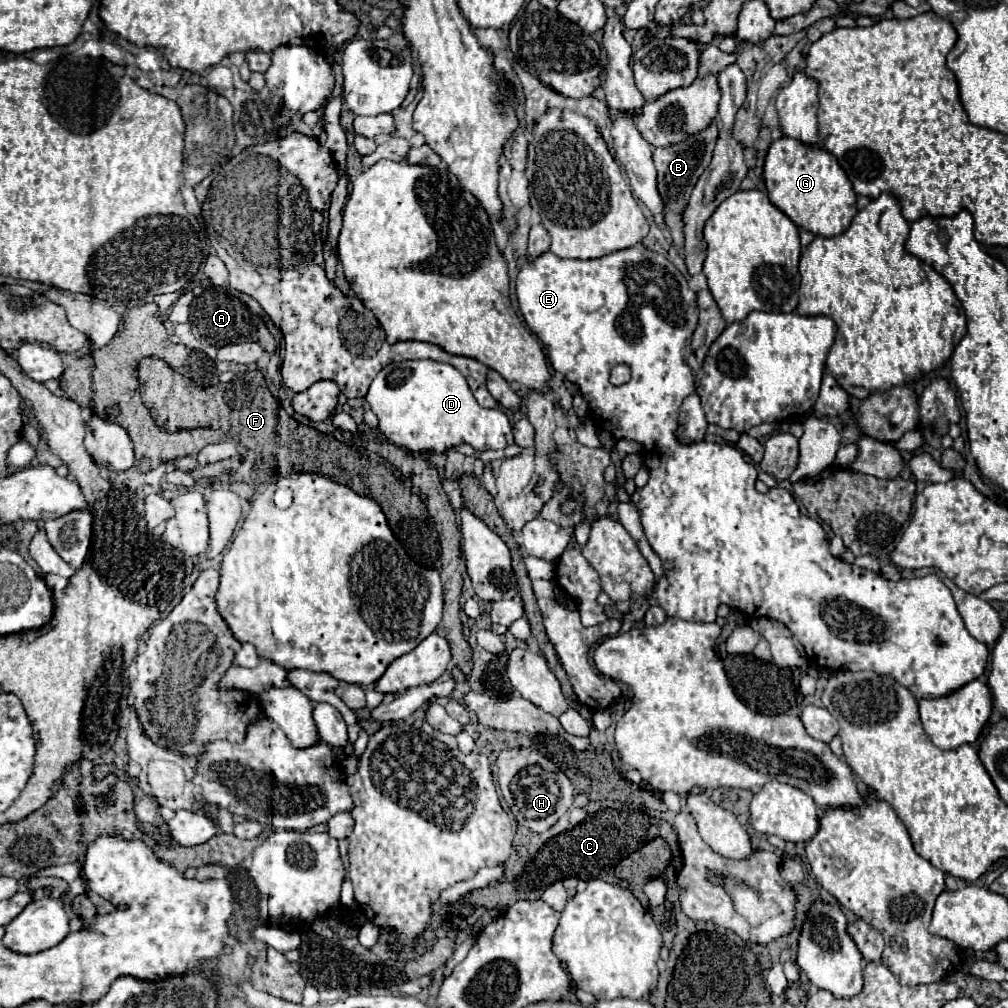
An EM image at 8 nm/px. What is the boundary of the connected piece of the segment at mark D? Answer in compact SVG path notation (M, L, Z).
M406 360L388 364L372 380L366 402L378 416L378 430L390 442L410 452L444 454L458 444L470 444L476 450L504 450L514 444L508 416L498 408L482 408L464 376L444 362Z

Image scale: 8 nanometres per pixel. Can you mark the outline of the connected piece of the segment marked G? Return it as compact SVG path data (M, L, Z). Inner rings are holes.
M788 136L772 142L764 164L764 180L772 204L780 208L798 228L816 236L840 236L858 212L850 180L836 158L820 146L804 146Z

